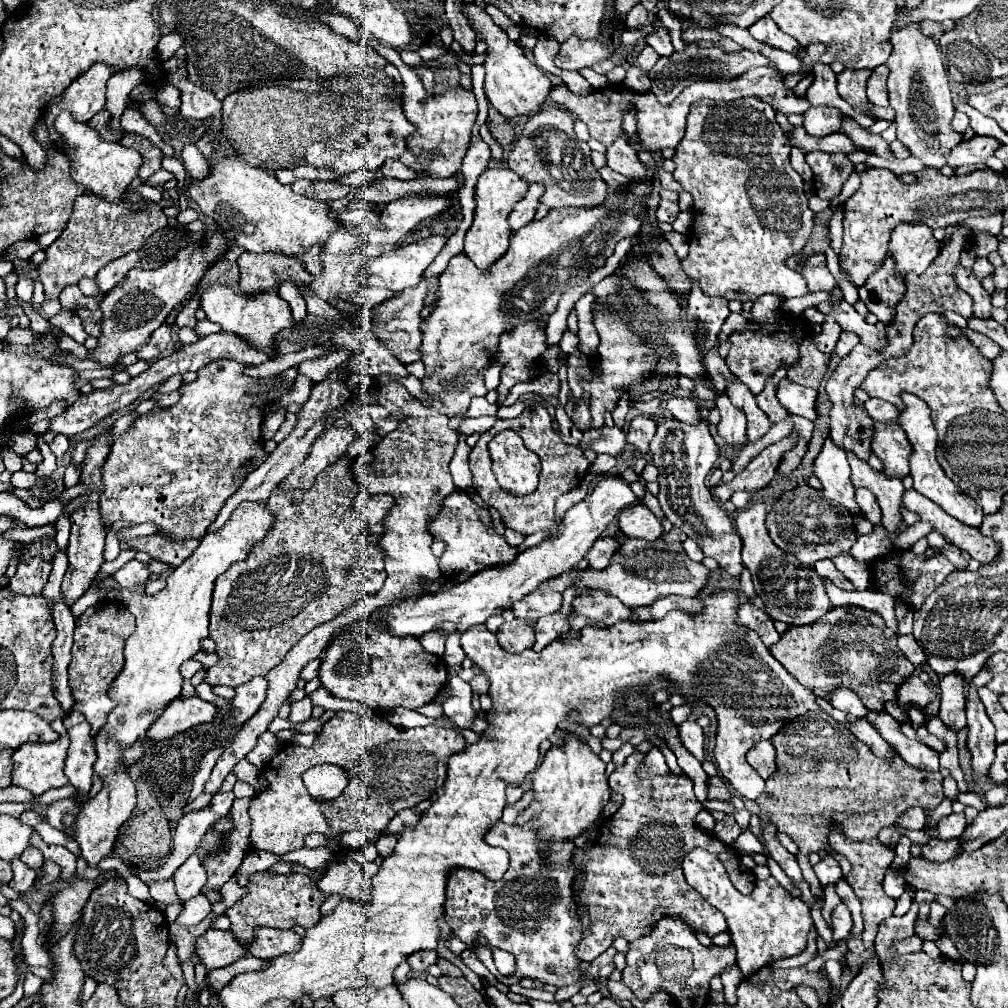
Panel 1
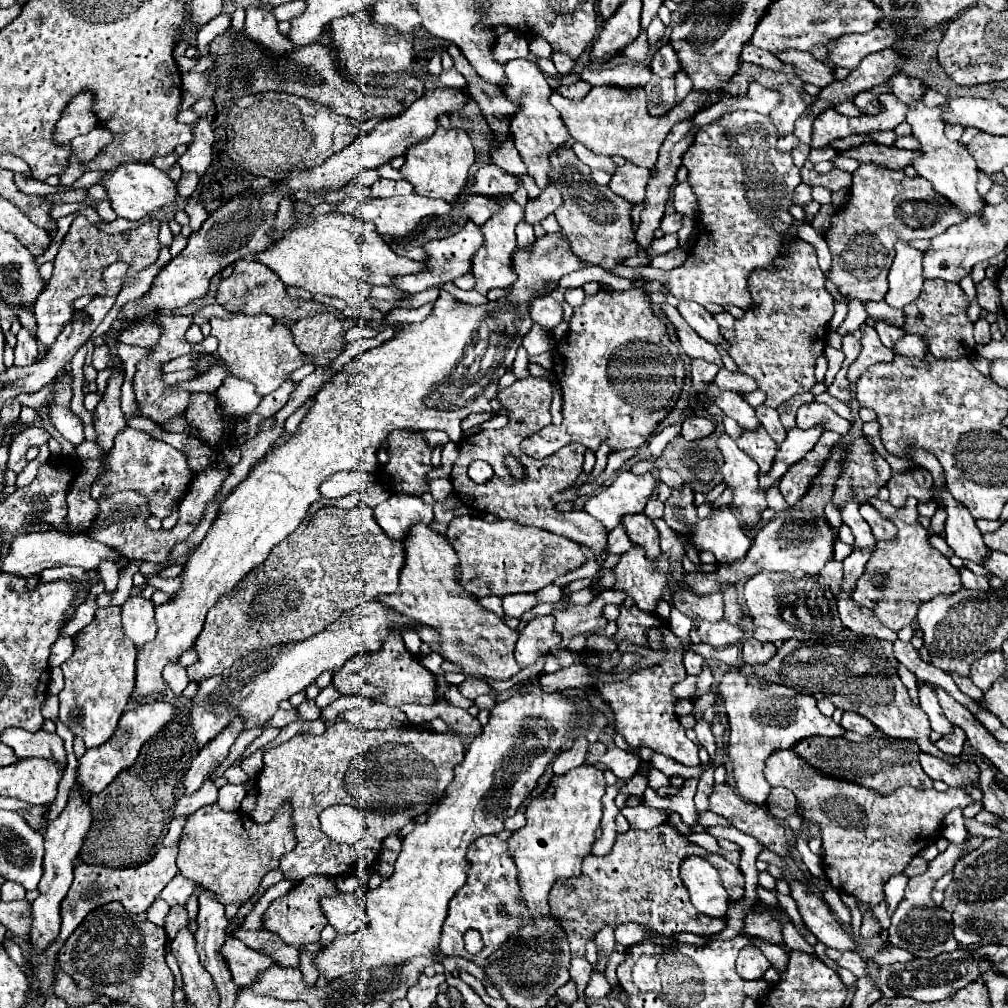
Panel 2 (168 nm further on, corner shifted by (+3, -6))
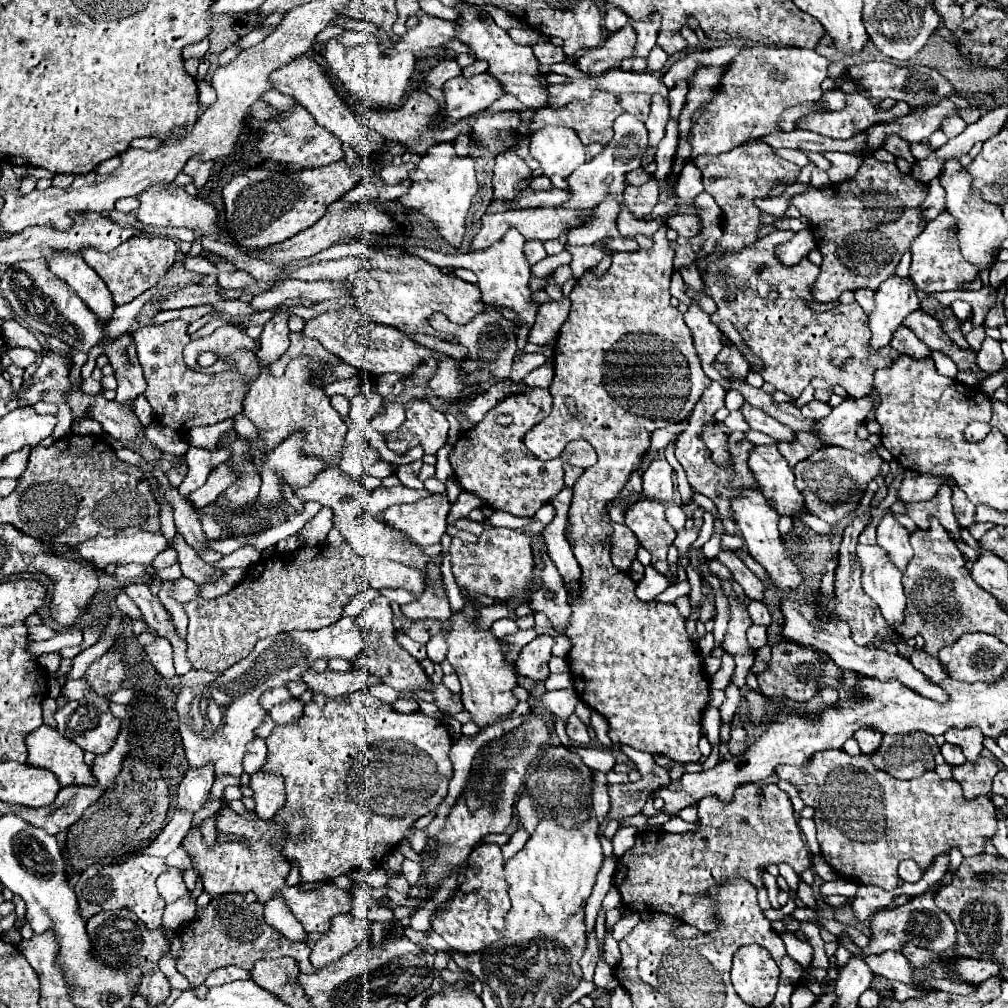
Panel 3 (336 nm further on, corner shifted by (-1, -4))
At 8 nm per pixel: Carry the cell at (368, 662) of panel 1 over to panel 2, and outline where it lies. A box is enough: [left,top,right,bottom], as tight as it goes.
[332,638,436,706]

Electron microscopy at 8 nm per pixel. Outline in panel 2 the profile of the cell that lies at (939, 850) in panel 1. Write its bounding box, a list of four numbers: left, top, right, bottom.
[904,854,928,876]

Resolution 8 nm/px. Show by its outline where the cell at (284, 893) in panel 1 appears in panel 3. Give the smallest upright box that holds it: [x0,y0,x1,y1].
[282,882,352,934]

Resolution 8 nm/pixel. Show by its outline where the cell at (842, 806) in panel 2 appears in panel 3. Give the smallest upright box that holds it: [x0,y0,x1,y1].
[776,750,996,890]

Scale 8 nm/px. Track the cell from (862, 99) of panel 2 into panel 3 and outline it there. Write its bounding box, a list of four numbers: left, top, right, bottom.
[816,90,844,112]

